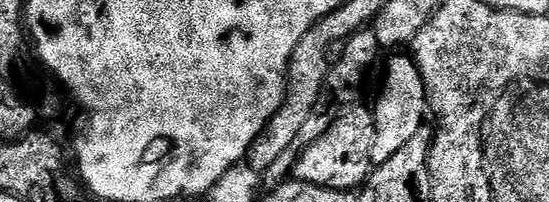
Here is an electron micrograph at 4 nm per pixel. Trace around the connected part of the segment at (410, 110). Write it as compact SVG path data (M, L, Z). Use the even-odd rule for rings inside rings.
M397 52L385 62L385 83L381 86L381 95L377 98L377 107L371 110L371 121L375 131L373 147L374 167L382 166L411 136L415 136L426 125L427 99L425 85L421 79L419 68L413 63L412 57L405 52Z

